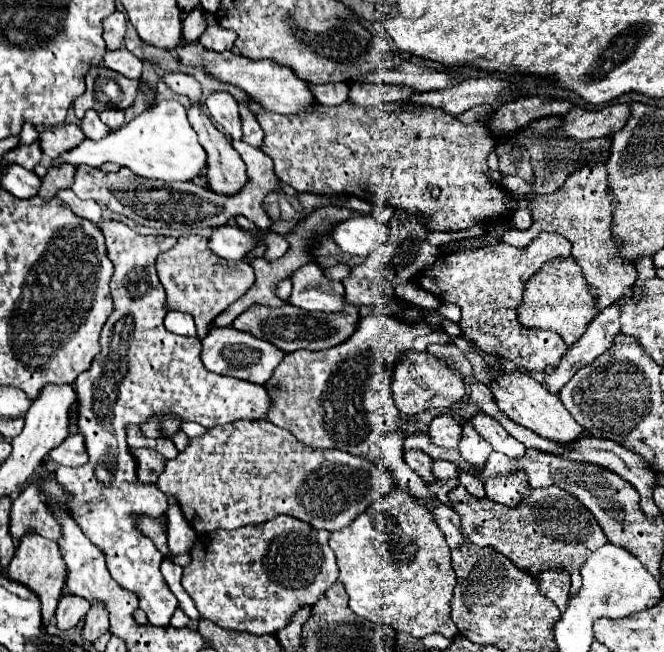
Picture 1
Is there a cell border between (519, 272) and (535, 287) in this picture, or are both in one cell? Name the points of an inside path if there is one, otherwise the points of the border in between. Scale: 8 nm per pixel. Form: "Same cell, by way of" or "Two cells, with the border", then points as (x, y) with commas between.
Two cells, with the border (569, 346), (559, 333), (544, 329), (529, 329), (521, 325), (521, 322), (518, 320), (517, 309), (523, 300), (525, 283), (547, 261), (570, 256)

